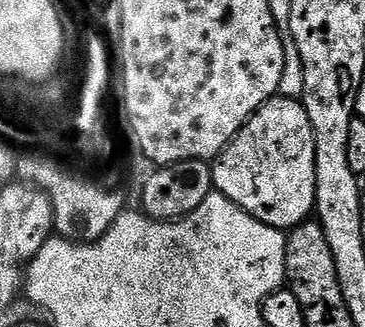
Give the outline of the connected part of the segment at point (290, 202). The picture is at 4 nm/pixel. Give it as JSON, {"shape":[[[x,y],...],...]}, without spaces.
{"shape":[[[271,97],[252,117],[245,127],[219,152],[211,165],[211,183],[239,208],[271,229],[290,231],[312,216],[317,191],[315,170],[315,136],[313,123],[305,111],[302,100],[294,97]]]}

